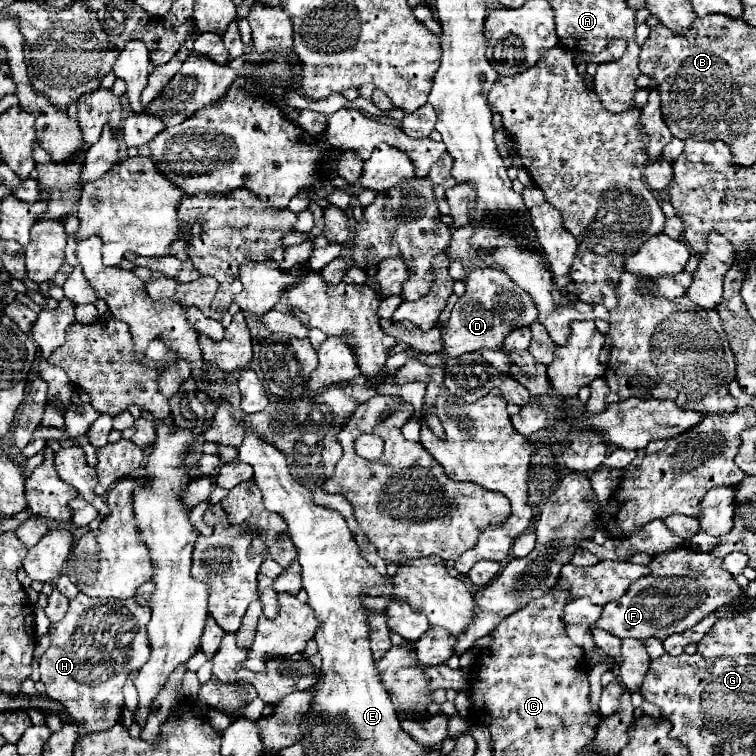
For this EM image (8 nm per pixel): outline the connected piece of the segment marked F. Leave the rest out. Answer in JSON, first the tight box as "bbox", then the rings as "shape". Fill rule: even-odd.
{"bbox":[596,547,742,641],"shape":[[[678,547],[666,553],[654,555],[650,575],[634,581],[626,593],[604,605],[596,627],[624,639],[648,639],[656,637],[664,641],[674,633],[684,633],[700,623],[706,615],[726,605],[732,591],[742,591],[734,577],[722,569],[722,559],[712,553],[690,551],[688,547]],[[660,617],[660,619],[658,619]]]}

